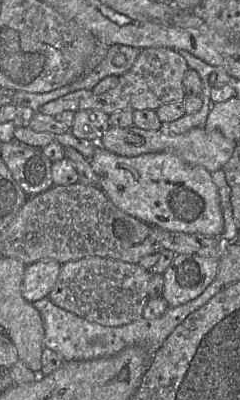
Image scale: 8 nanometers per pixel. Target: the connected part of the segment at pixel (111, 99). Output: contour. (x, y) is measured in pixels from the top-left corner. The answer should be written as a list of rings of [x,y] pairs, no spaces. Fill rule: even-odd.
[[[167,47],[140,49],[129,70],[119,76],[119,82],[114,88],[100,94],[84,89],[74,91],[44,104],[37,112],[55,116],[64,111],[85,109],[99,110],[107,115],[117,111],[156,110],[164,104],[185,99],[182,81],[188,69],[186,60],[176,50]]]

